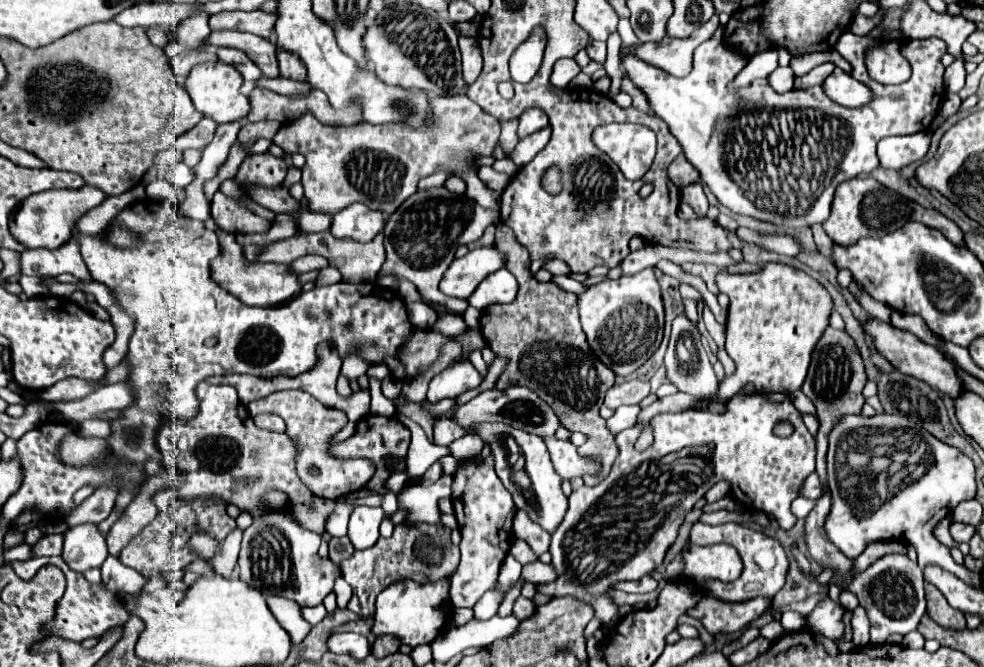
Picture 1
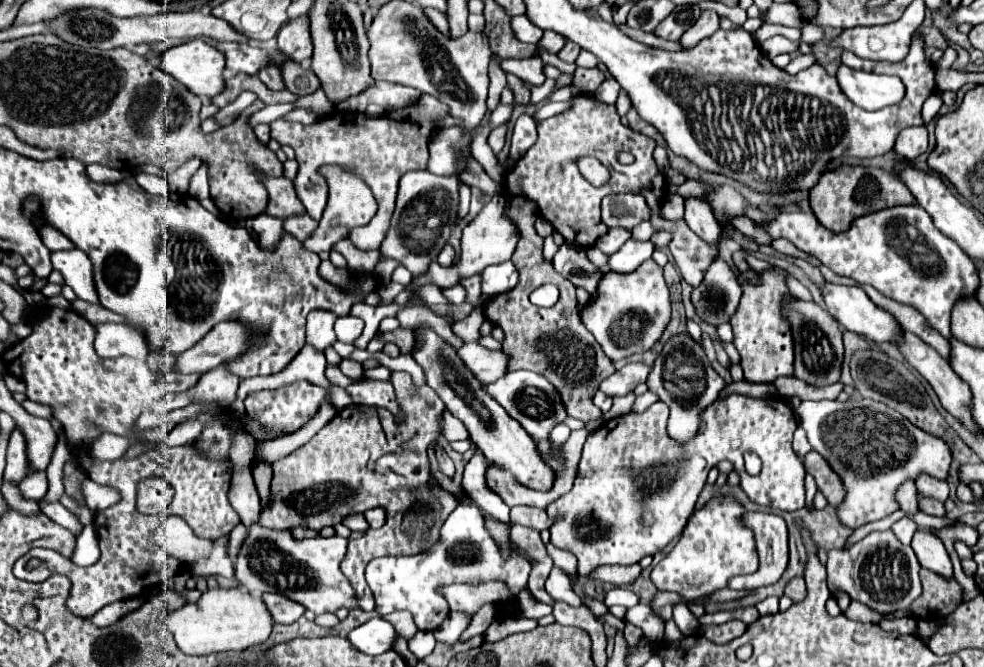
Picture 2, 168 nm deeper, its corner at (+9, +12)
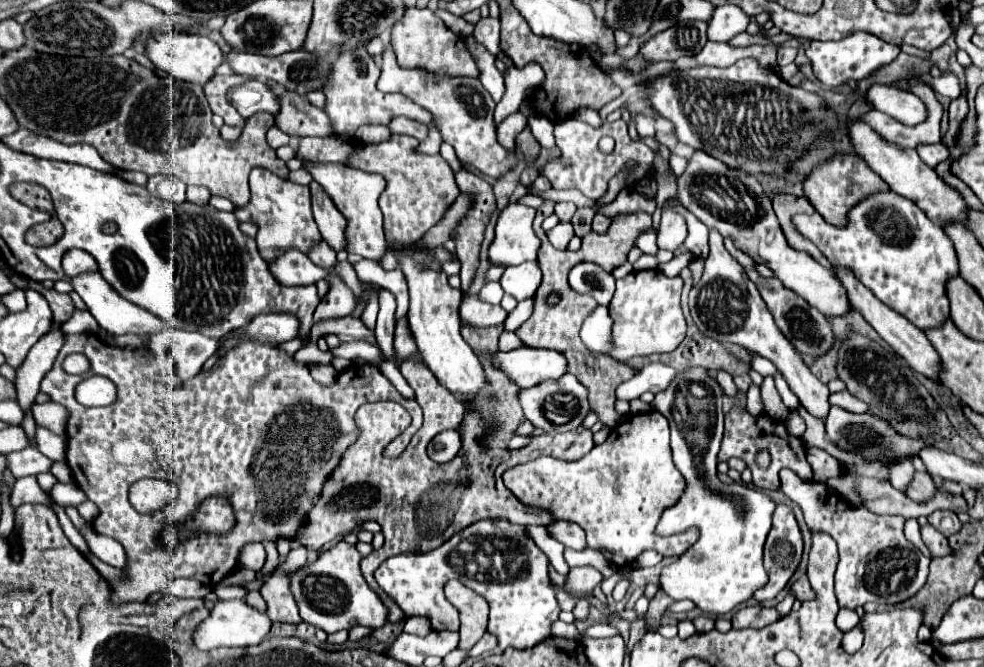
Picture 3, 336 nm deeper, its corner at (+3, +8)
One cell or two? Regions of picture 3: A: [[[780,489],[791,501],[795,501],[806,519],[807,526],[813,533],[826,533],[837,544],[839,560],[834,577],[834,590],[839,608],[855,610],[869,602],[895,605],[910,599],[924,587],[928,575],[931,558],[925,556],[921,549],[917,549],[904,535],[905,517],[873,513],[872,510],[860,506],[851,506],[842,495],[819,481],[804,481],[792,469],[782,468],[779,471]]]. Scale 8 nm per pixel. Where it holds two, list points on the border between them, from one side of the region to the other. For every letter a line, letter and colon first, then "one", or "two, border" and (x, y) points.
A: one

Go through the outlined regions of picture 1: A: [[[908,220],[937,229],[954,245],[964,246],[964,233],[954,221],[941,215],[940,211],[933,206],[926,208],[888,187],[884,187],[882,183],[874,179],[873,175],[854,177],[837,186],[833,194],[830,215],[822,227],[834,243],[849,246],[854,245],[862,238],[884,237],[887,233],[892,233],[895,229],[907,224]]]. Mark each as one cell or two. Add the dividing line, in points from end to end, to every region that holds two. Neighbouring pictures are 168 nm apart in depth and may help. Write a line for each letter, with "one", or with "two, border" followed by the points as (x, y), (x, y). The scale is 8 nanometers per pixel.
A: one

